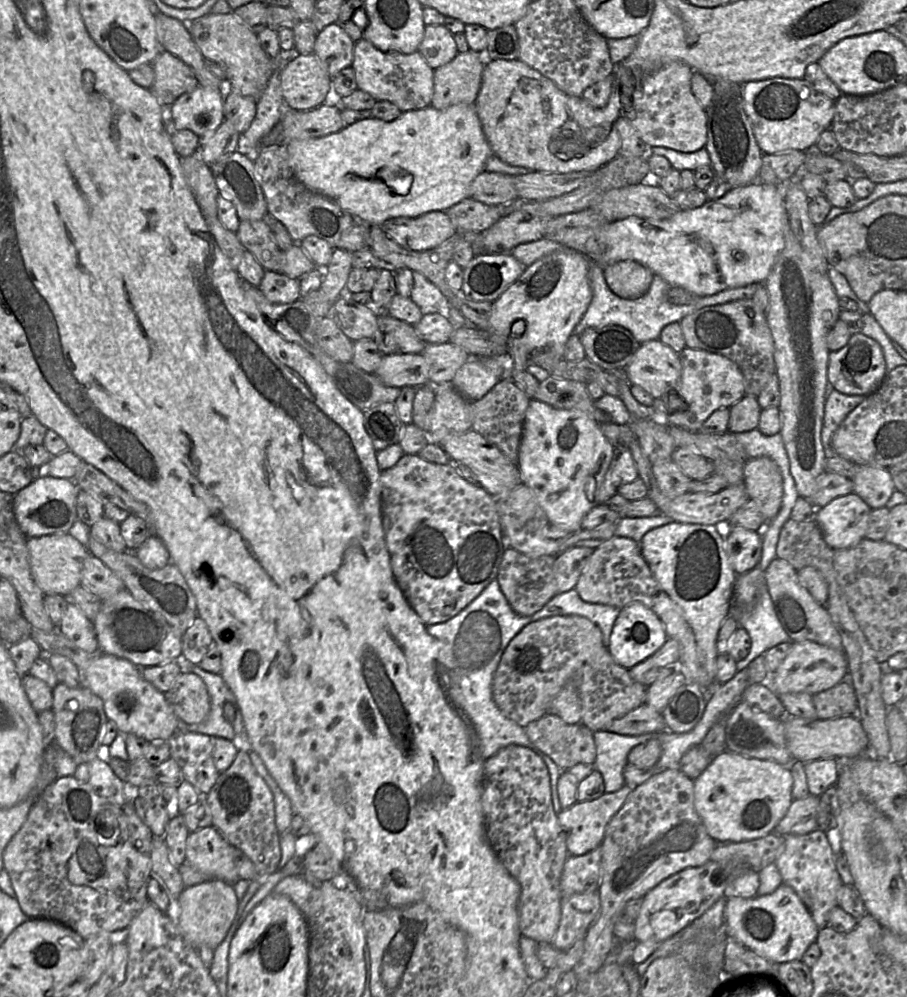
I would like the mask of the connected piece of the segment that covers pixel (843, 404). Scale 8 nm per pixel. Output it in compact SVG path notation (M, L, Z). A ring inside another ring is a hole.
M830 388L824 407L824 421L821 431L823 446L830 451L830 443L835 431L842 421L860 405L867 396L865 395L846 395Z

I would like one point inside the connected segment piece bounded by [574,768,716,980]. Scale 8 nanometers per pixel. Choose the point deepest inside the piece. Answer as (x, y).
(657, 832)

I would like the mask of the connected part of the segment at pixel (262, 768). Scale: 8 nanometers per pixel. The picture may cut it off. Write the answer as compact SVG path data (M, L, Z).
M250 751L249 757L258 774L270 788L275 804L275 823L279 834L290 830L293 809L287 795L282 791L277 782L267 770L263 760L255 751Z

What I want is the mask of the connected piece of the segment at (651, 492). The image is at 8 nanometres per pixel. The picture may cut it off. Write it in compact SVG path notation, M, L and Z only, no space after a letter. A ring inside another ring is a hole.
M637 437L632 441L629 449L637 466L639 477L647 488L647 496L655 502L659 509L659 514L663 514L671 518L673 521L703 525L728 524L734 512L749 500L743 482L733 486L728 486L717 493L687 492L679 496L667 496L658 487L653 474L653 464L642 449Z

